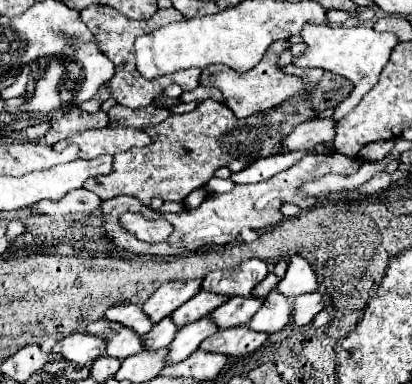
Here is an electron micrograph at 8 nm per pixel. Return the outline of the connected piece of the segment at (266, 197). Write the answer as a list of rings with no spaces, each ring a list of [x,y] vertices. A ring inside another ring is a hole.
[[[329,152],[329,154],[305,154],[299,162],[295,162],[293,166],[289,166],[287,170],[275,174],[273,178],[265,180],[265,182],[257,182],[257,184],[235,184],[235,188],[227,194],[209,194],[203,204],[199,208],[183,208],[181,212],[177,214],[161,214],[157,210],[151,210],[149,206],[137,202],[137,198],[131,198],[131,196],[117,196],[117,198],[111,198],[111,200],[105,200],[101,206],[103,206],[103,212],[107,214],[105,218],[105,228],[107,228],[107,236],[111,240],[115,240],[115,244],[119,248],[125,248],[129,252],[135,252],[135,254],[149,254],[149,256],[179,256],[183,252],[189,252],[189,250],[197,250],[205,244],[231,244],[235,242],[235,238],[241,234],[243,228],[251,228],[251,230],[263,230],[263,228],[269,228],[269,226],[275,226],[283,220],[283,214],[281,214],[281,206],[283,204],[297,204],[301,208],[307,208],[307,206],[313,206],[315,204],[315,198],[305,198],[297,192],[297,188],[307,182],[307,180],[313,180],[313,178],[319,178],[323,174],[353,174],[361,168],[365,160],[359,158],[359,156],[345,156],[345,154],[337,154],[337,152]],[[125,212],[141,212],[143,216],[147,218],[165,218],[173,224],[173,232],[171,236],[161,242],[161,244],[149,244],[149,242],[141,242],[135,238],[135,234],[127,232],[121,222],[119,222],[119,216],[125,214]]]

